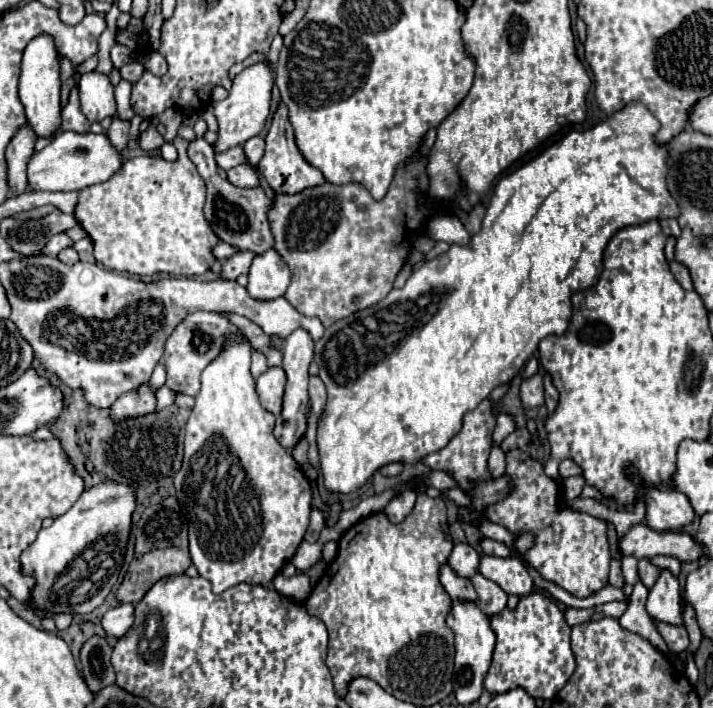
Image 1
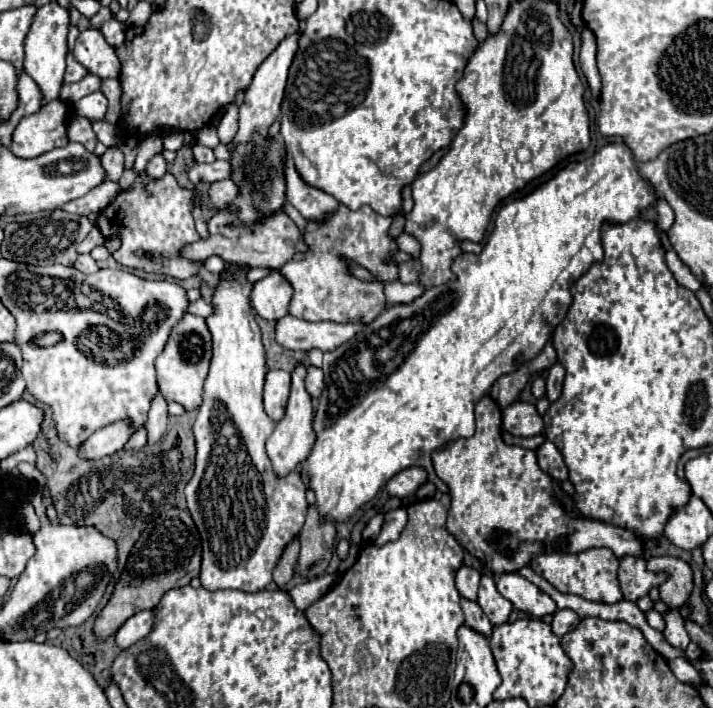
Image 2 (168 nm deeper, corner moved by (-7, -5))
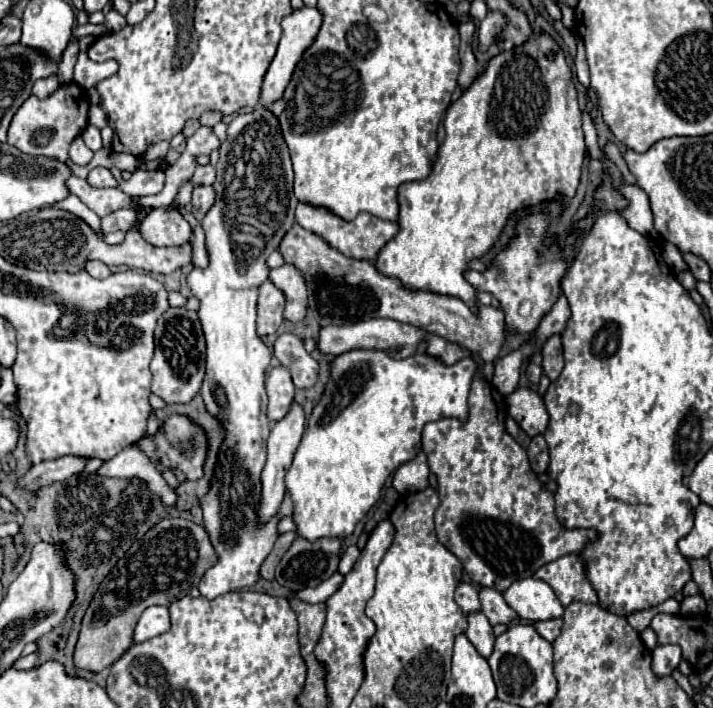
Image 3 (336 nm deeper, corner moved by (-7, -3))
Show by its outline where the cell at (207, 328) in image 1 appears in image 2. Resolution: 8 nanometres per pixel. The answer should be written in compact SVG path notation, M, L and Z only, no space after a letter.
M184 313L184 319L172 327L168 343L162 355L156 359L156 373L158 373L158 391L166 401L180 403L186 411L198 409L202 403L202 385L208 375L212 355L212 337L206 327L206 321L198 315Z

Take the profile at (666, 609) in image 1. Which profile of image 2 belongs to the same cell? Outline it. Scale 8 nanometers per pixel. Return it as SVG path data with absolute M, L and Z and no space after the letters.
M672 609L670 613L664 615L666 619L666 631L664 631L664 639L676 647L676 649L686 649L686 645L690 643L690 637L684 629L684 619L680 617L678 609Z

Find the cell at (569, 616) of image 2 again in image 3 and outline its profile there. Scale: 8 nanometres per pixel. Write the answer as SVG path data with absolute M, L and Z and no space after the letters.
M558 617L558 619L548 619L548 621L538 621L538 623L534 623L534 627L536 627L536 631L546 639L546 641L554 641L558 635L560 635L560 629L562 629L562 617Z

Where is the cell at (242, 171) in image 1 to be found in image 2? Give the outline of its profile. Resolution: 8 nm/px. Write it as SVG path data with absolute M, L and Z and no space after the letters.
M224 179L224 181L218 181L218 183L210 185L206 199L208 199L210 209L218 211L218 209L224 209L236 197L236 193L238 193L236 185L230 179Z

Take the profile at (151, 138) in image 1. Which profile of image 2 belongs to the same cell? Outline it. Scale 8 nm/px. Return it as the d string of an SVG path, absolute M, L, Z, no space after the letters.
M162 155L152 157L152 159L148 161L148 165L146 165L146 175L148 175L148 179L160 179L164 173L166 173L166 161L164 161L164 157L162 157Z

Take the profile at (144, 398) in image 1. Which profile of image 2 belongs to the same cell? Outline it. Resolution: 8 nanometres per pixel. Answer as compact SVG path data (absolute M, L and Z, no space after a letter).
M118 421L114 425L102 427L96 433L92 433L78 449L78 455L86 461L96 461L106 455L112 455L124 447L124 443L130 439L132 427L128 421Z

